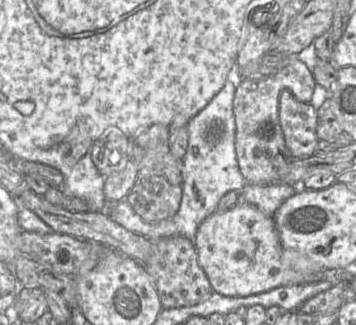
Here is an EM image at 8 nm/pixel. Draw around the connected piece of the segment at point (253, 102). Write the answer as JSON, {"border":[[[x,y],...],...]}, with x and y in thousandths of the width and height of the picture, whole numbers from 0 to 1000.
{"border":[[[812,172],[809,197],[770,231],[666,246],[654,308],[663,382],[660,458],[671,520],[691,566],[787,563],[792,538],[803,535],[803,514],[826,489],[803,452],[787,385],[784,298],[795,277],[809,277],[834,308],[871,314],[888,249],[851,172]]]}

